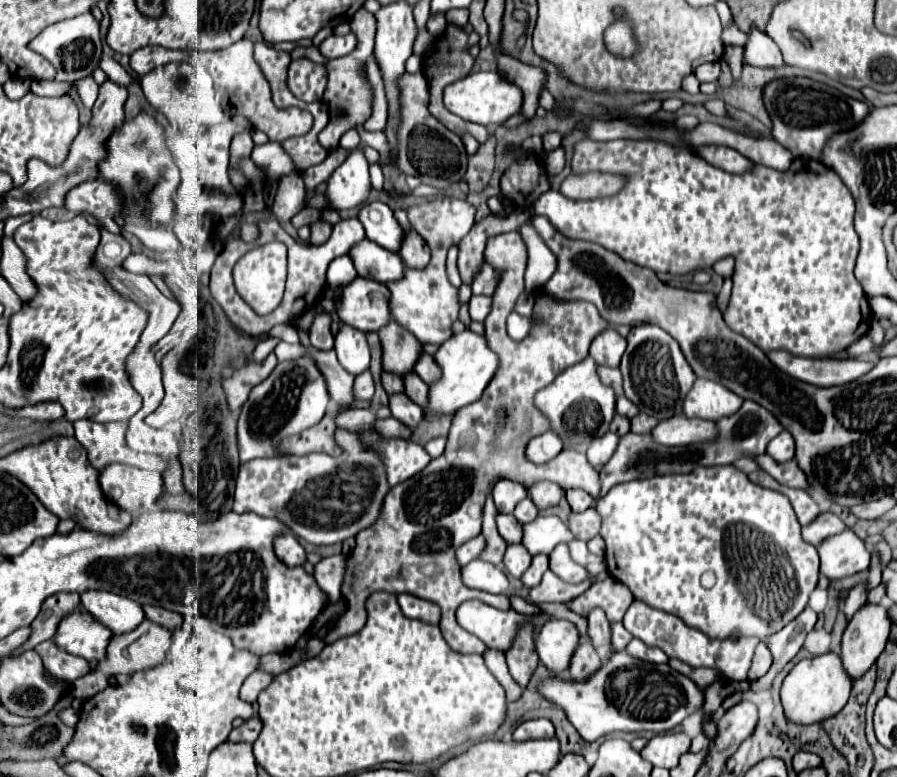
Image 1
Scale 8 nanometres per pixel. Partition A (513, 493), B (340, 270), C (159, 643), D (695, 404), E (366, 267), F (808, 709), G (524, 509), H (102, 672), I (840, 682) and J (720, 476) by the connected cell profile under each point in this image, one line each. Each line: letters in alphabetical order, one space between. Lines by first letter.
A
B
C H
D
E
F I
G
J

